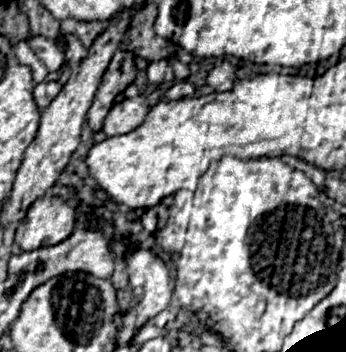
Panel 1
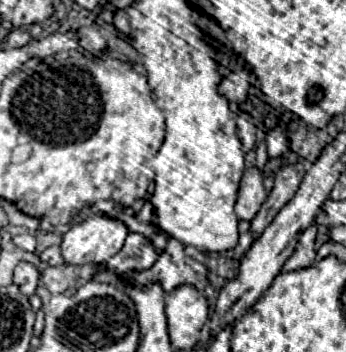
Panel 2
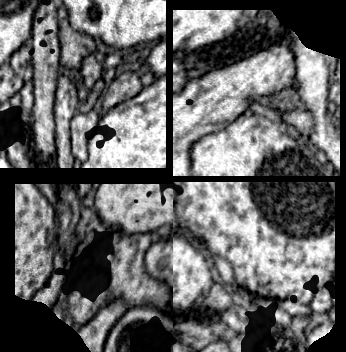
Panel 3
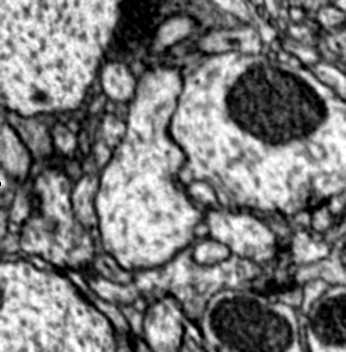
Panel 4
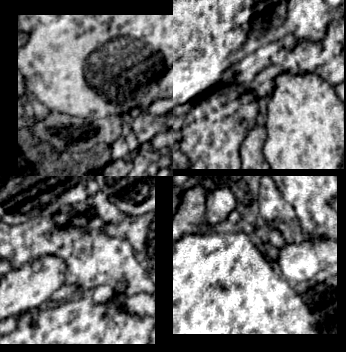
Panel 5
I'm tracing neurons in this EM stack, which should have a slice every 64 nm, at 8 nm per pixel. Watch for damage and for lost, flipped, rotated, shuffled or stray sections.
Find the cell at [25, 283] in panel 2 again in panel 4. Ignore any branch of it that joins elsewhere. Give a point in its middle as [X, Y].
[312, 291]

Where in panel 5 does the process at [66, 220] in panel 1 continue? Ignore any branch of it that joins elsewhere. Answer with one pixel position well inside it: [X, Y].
[308, 16]

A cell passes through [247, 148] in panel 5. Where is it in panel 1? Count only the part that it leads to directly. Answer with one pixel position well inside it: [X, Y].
[127, 115]

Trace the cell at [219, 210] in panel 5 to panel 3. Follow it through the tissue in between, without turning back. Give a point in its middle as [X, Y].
[91, 70]

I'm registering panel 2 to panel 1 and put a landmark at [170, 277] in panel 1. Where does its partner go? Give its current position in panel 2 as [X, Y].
[83, 224]

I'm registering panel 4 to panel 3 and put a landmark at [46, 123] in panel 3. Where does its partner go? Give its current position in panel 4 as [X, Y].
[52, 223]

